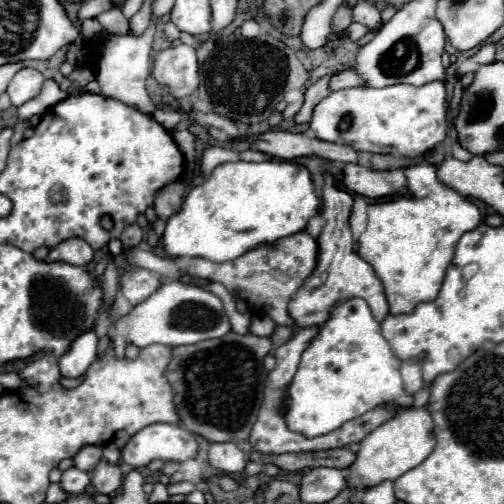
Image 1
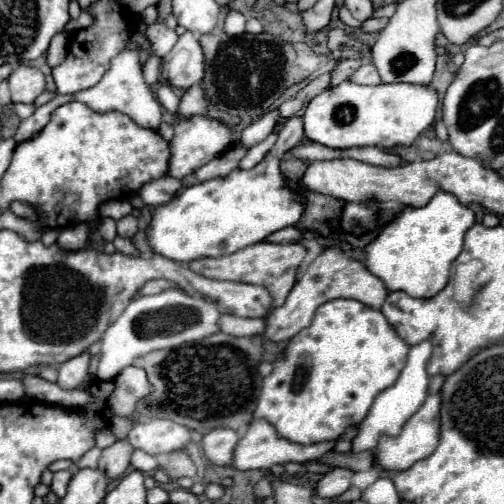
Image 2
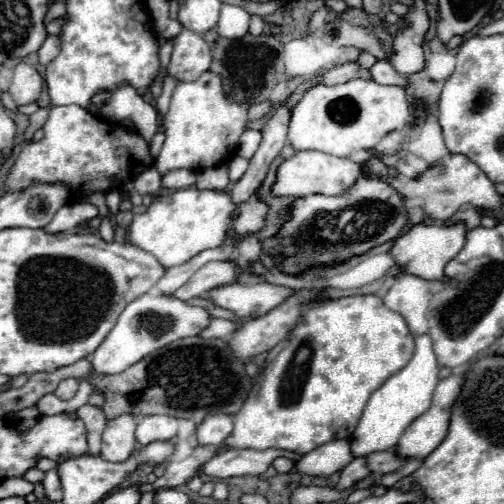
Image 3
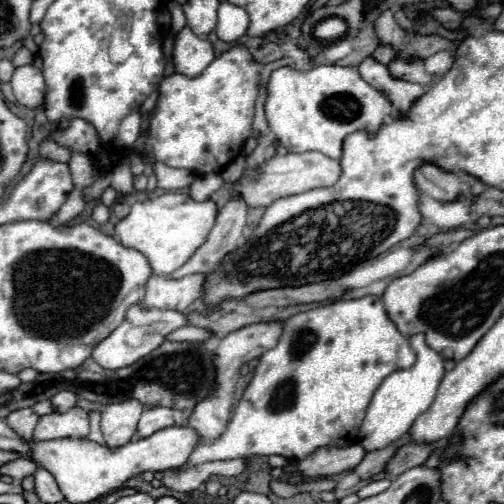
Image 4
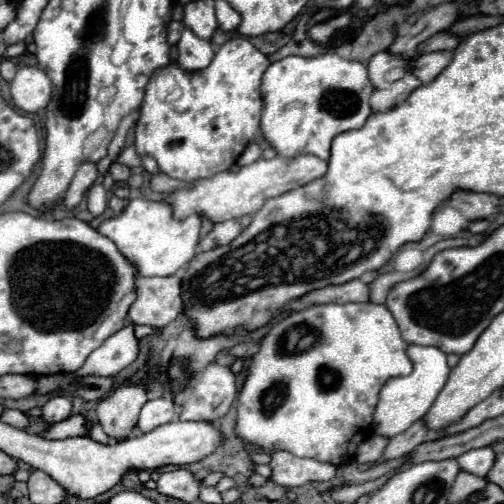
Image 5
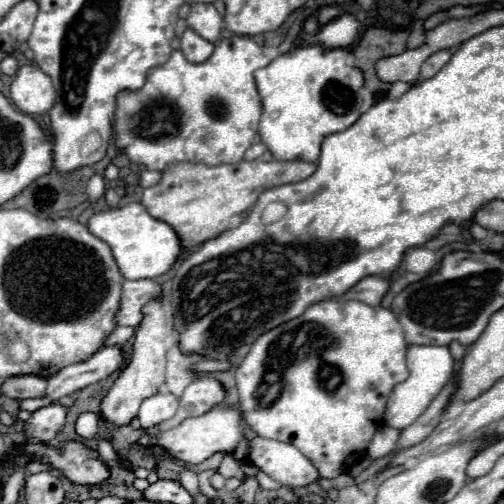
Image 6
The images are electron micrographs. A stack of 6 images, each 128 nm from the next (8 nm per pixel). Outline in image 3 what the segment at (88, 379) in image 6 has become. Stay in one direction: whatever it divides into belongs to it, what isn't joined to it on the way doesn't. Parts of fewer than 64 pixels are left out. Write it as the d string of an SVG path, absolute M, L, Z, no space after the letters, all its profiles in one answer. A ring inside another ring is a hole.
M144 294L124 308L116 326L110 330L110 334L92 354L92 366L98 374L124 372L126 368L130 368L132 364L136 364L150 352L154 352L174 340L180 340L186 336L198 336L198 332L204 330L208 326L208 322L210 322L210 316L200 306L190 306L172 296Z

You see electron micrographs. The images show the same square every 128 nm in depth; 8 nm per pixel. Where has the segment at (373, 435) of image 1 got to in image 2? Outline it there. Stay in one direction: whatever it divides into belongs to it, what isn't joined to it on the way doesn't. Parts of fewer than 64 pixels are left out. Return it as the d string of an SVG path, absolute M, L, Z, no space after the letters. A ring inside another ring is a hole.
M440 392L430 394L424 406L404 424L398 436L382 436L378 448L374 450L376 466L386 468L386 470L408 470L418 460L428 458L436 450L438 438L440 438L440 404L442 404Z

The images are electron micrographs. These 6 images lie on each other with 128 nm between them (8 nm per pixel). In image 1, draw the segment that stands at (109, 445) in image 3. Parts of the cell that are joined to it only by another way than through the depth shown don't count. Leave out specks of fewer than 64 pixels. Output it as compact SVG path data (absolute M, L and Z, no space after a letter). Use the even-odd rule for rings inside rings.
M100 460L96 464L96 468L90 472L90 480L92 480L94 492L114 494L120 488L120 484L122 484L120 464L112 464L108 460Z

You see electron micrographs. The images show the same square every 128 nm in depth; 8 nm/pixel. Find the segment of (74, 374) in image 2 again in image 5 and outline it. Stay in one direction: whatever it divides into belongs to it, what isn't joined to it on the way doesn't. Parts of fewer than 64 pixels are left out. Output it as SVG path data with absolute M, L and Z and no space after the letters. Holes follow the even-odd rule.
M52 396L44 406L42 406L42 420L46 424L56 424L60 420L66 420L72 412L72 402L66 396Z

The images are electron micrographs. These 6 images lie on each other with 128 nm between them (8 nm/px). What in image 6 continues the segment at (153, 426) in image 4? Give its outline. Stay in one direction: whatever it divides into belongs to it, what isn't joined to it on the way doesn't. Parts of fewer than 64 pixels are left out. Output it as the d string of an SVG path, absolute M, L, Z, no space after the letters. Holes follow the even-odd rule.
M154 394L142 402L138 420L142 428L152 428L168 418L172 418L178 410L178 398L174 394Z

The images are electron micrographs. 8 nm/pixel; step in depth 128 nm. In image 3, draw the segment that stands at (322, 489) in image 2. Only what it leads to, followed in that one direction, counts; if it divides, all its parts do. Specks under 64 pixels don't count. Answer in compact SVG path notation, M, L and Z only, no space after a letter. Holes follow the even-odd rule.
M356 458L342 470L338 488L352 488L354 484L358 484L360 480L364 480L368 476L370 476L370 470L366 466L366 458Z

